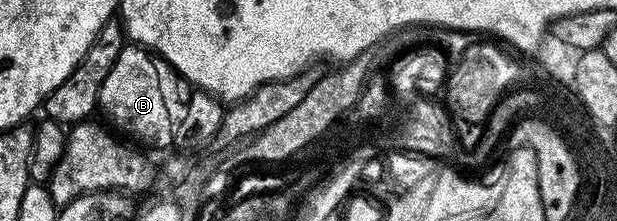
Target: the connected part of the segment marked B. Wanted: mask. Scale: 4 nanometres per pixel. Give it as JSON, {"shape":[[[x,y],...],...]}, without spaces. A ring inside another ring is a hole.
{"shape":[[[128,44],[118,60],[114,60],[114,68],[110,68],[102,84],[99,109],[105,110],[113,122],[111,125],[121,135],[129,134],[124,136],[133,143],[141,142],[136,143],[141,147],[171,147],[176,136],[176,125],[184,115],[186,94],[185,91],[180,91],[180,86],[182,87],[180,75],[166,59],[155,52],[149,52],[145,47]]]}

